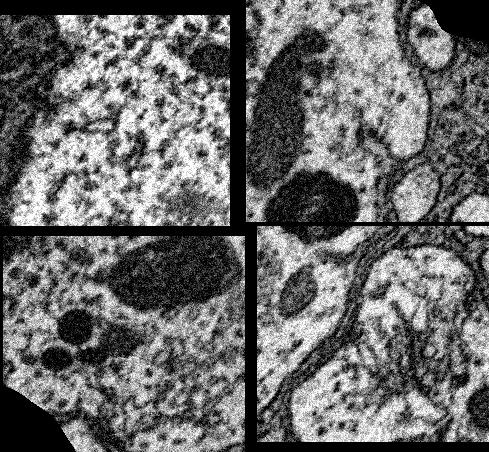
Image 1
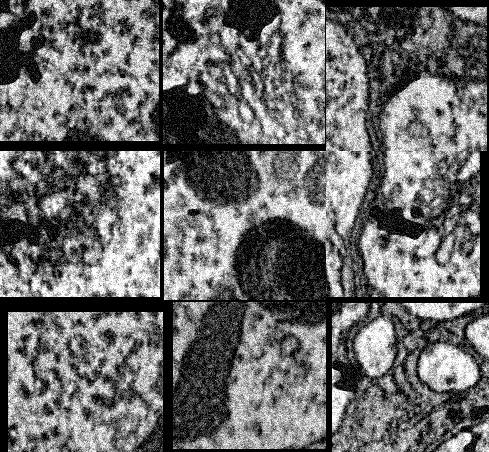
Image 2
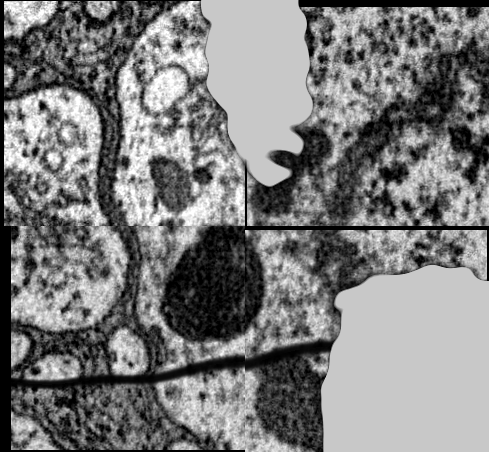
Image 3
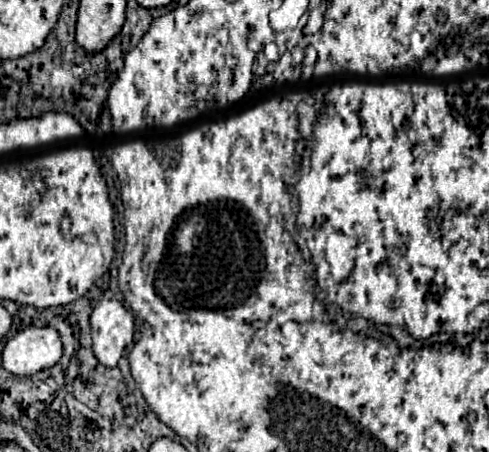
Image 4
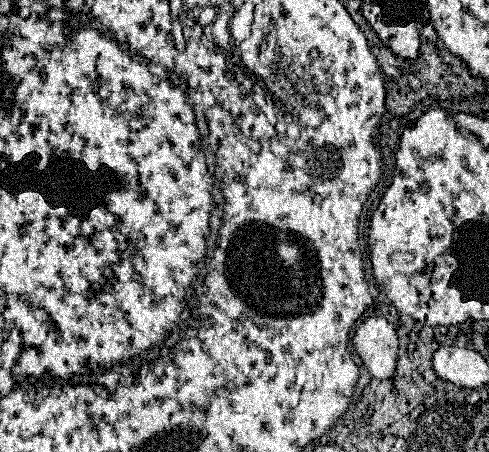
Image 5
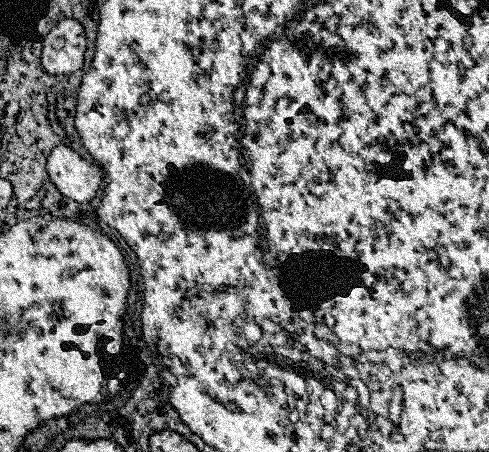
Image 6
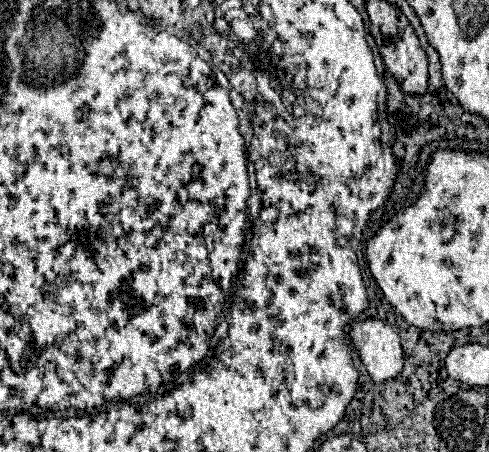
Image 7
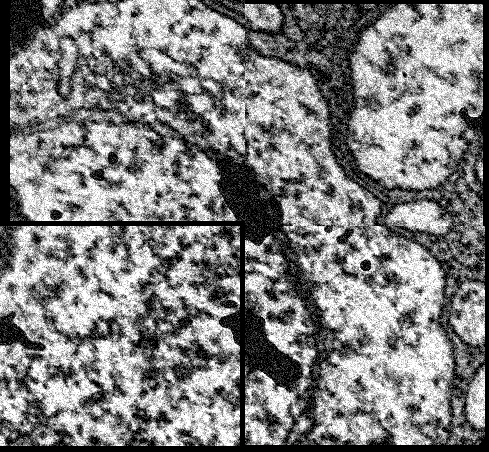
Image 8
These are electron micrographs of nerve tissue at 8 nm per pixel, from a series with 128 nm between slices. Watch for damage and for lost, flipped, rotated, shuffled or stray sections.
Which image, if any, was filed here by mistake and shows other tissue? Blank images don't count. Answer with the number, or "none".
none

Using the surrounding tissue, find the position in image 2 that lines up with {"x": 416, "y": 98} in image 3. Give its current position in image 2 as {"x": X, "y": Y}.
{"x": 70, "y": 76}

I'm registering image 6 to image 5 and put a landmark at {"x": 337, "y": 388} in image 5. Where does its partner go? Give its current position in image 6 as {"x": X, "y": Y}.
{"x": 92, "y": 119}

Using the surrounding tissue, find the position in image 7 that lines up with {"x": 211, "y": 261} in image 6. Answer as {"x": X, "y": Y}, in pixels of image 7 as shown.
{"x": 290, "y": 209}

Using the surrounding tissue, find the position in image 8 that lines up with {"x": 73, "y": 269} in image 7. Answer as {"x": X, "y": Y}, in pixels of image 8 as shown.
{"x": 151, "y": 372}

